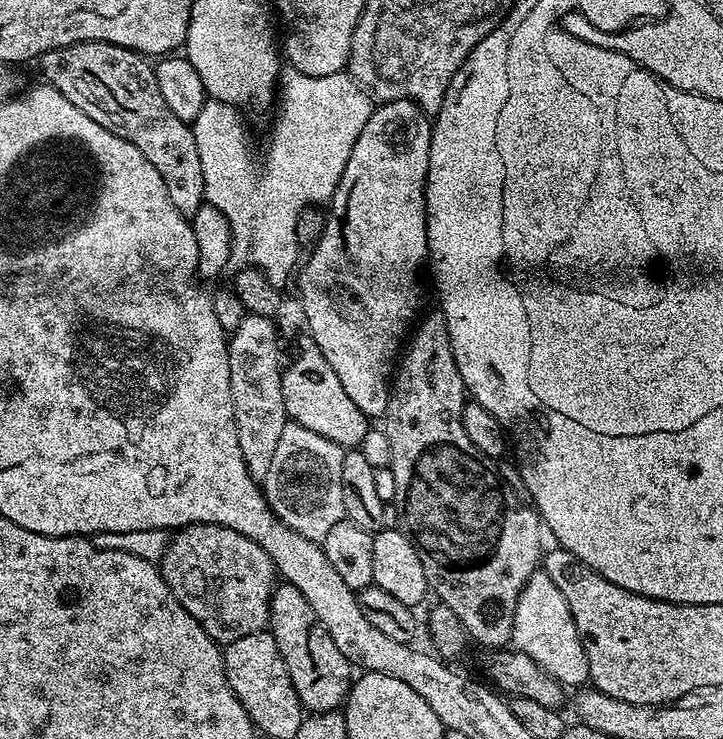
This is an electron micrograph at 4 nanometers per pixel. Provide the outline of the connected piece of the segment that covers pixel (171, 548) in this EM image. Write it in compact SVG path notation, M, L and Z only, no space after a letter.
M189 524L169 539L168 549L159 560L158 567L174 598L182 602L185 610L217 644L227 646L238 638L246 638L246 634L262 632L268 628L270 598L278 583L278 573L270 554L266 554L258 542L238 534L238 530L230 530L221 524Z

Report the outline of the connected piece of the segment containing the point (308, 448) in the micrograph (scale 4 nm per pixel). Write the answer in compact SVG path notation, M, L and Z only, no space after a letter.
M289 424L282 430L270 474L262 482L262 491L276 517L306 538L323 542L339 520L345 519L342 502L342 462L345 449L306 430L301 424Z

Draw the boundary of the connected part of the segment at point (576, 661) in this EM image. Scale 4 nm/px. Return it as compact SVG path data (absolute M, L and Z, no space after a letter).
M543 570L533 572L520 592L514 610L511 643L515 651L532 658L559 684L584 686L589 683L586 654L578 630L574 626L570 606L566 606L566 598L562 598L562 590L554 586L550 574L546 574Z

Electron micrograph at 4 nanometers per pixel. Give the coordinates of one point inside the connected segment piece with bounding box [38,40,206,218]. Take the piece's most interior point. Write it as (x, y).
(115, 86)

